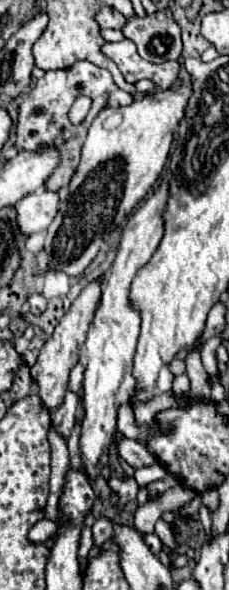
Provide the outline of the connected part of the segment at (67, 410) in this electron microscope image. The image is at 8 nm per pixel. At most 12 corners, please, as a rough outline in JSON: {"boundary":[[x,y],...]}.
{"boundary":[[67,391],[51,421],[65,439],[73,431],[77,393]]}

